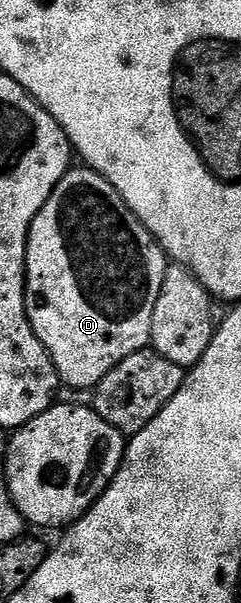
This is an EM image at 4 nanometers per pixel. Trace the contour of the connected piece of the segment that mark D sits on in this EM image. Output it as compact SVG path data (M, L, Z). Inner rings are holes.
M77 165L66 173L63 181L59 181L59 185L55 185L51 197L47 197L47 203L43 205L43 209L39 209L35 221L31 221L31 229L27 237L25 308L27 317L31 321L31 329L35 333L35 337L39 337L39 341L47 349L49 360L53 362L57 370L57 378L64 386L84 391L96 388L98 381L107 377L107 373L111 373L111 369L115 369L115 365L119 365L136 351L146 350L150 346L151 313L155 313L155 301L159 298L159 289L163 289L166 266L167 256L157 238L137 220L135 213L131 213L131 209L123 201L123 197L119 197L119 193L115 193L115 189L102 175L95 173L90 167Z

